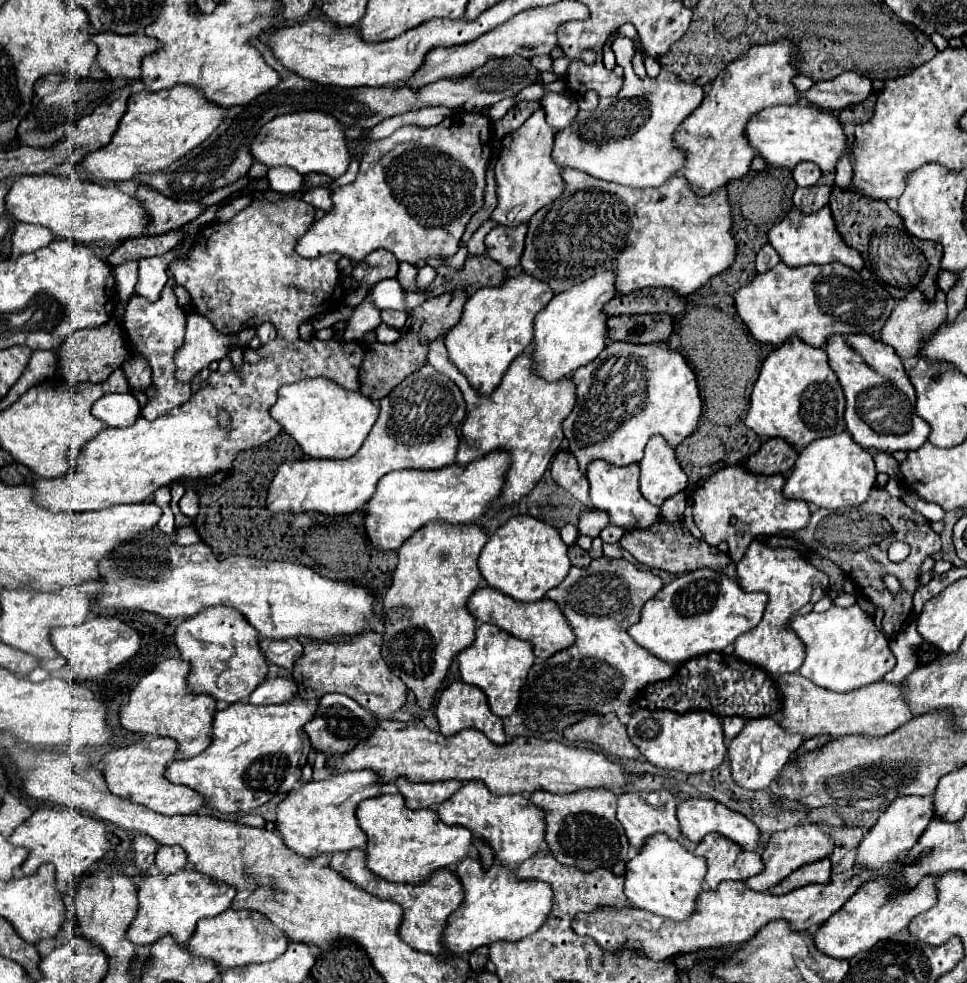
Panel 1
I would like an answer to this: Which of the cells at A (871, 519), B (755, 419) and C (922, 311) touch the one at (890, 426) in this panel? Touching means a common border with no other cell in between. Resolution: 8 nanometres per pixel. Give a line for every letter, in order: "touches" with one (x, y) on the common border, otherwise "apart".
A: apart
B: touches (839, 385)
C: touches (891, 347)

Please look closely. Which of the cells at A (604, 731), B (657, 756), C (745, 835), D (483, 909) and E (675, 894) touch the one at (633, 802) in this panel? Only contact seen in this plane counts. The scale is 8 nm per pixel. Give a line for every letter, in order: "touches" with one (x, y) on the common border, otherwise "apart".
A: apart
B: apart
C: touches (677, 819)
D: apart
E: touches (656, 833)

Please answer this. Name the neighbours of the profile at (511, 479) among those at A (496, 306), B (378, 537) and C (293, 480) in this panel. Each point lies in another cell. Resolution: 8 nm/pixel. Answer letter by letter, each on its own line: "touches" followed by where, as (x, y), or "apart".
A: touches (467, 378)
B: touches (503, 478)
C: touches (463, 399)

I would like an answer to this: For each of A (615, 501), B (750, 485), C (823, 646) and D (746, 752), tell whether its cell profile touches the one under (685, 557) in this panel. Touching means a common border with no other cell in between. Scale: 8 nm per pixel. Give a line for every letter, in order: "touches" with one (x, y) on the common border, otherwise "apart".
A: touches (641, 529)
B: touches (697, 537)
C: apart
D: apart

